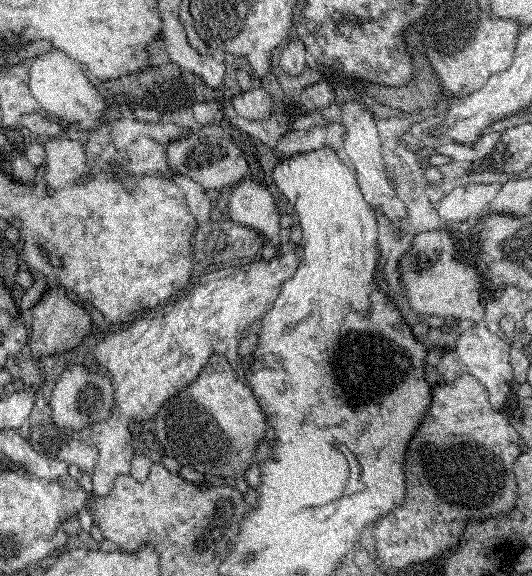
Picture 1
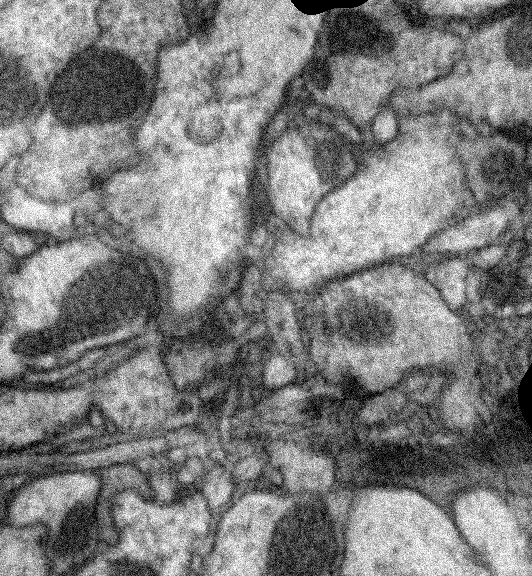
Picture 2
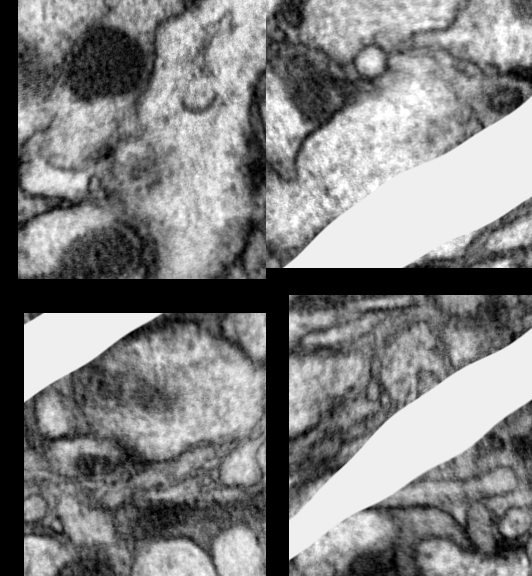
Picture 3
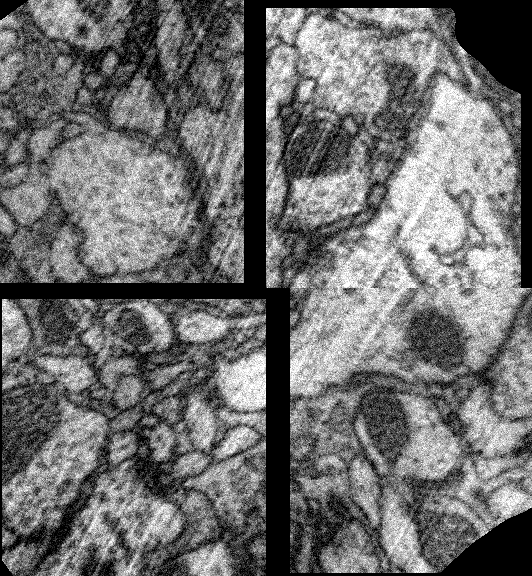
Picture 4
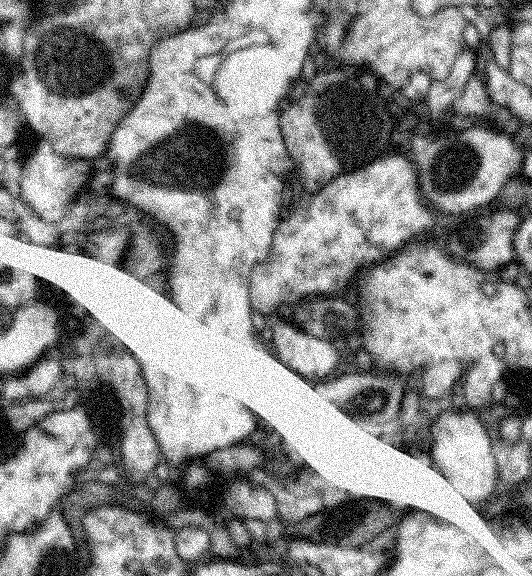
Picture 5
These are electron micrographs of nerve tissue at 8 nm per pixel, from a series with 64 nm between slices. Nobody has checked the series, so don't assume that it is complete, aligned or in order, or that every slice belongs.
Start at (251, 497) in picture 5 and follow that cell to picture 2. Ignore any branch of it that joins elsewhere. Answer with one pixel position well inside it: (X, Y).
(244, 471)

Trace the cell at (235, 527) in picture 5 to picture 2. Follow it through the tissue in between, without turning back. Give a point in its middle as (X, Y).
(269, 557)

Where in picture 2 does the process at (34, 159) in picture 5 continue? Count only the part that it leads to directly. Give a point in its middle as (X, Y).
(23, 213)

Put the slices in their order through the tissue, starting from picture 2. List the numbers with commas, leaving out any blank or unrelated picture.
2, 3, 4, 1, 5

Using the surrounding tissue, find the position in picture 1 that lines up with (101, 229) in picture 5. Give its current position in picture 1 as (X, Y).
(435, 310)

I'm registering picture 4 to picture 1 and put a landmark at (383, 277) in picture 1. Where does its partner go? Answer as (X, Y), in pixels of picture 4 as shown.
(370, 386)

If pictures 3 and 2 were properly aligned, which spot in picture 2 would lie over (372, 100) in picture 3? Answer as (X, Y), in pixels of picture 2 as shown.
(382, 167)

